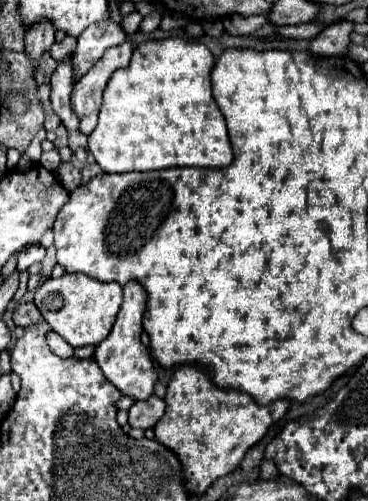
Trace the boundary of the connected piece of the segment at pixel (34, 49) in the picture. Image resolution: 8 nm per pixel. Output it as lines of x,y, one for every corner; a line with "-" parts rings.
38,22
38,26
30,26
26,34
26,52
34,62
38,62
38,58
44,52
48,52
52,44
54,44
54,26
50,26
50,22

